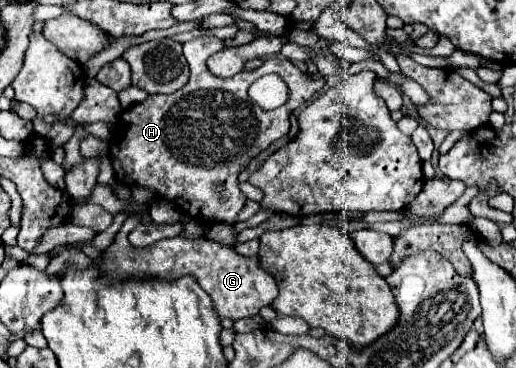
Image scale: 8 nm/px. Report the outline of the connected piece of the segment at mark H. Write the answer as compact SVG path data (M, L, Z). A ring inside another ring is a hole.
M211 36L183 44L183 56L189 64L187 84L173 94L149 96L149 100L125 110L111 138L111 160L119 180L129 188L147 188L177 204L191 218L233 226L239 210L247 202L239 190L239 172L271 142L287 136L295 102L307 102L326 81L323 77L312 79L307 73L301 74L289 60L279 58L265 60L263 66L253 72L239 72L233 78L221 80L205 68L205 60L223 48L223 42ZM269 72L278 73L289 89L289 102L273 112L265 112L247 94L249 86ZM215 182L221 182L225 188L223 200L213 192Z

